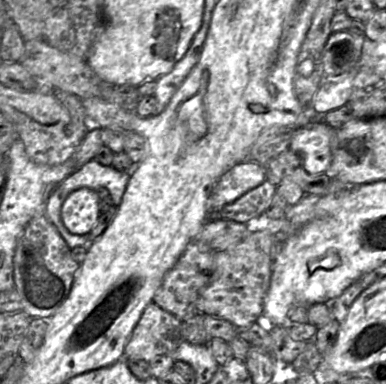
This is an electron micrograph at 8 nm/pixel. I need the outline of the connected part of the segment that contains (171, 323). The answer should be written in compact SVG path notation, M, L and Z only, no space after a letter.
M151 302L131 333L123 359L150 363L156 356L173 354L181 341L181 321Z

